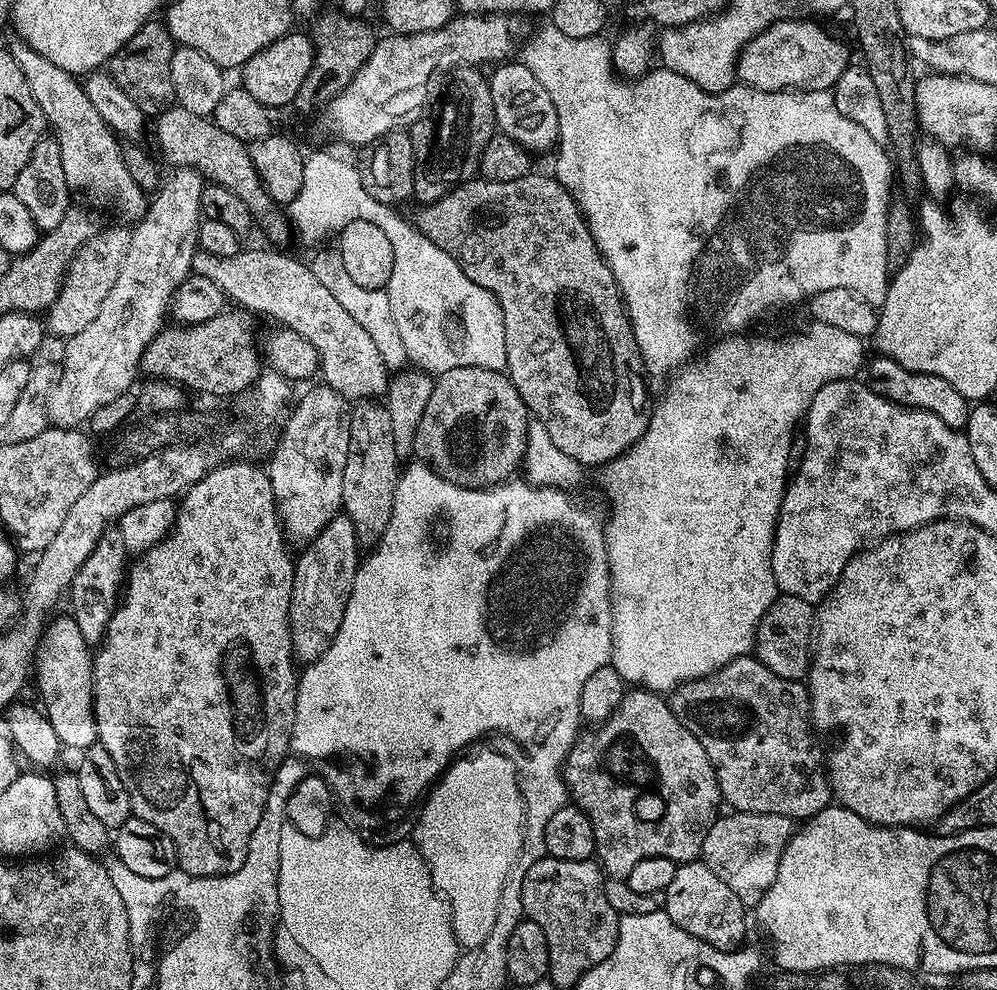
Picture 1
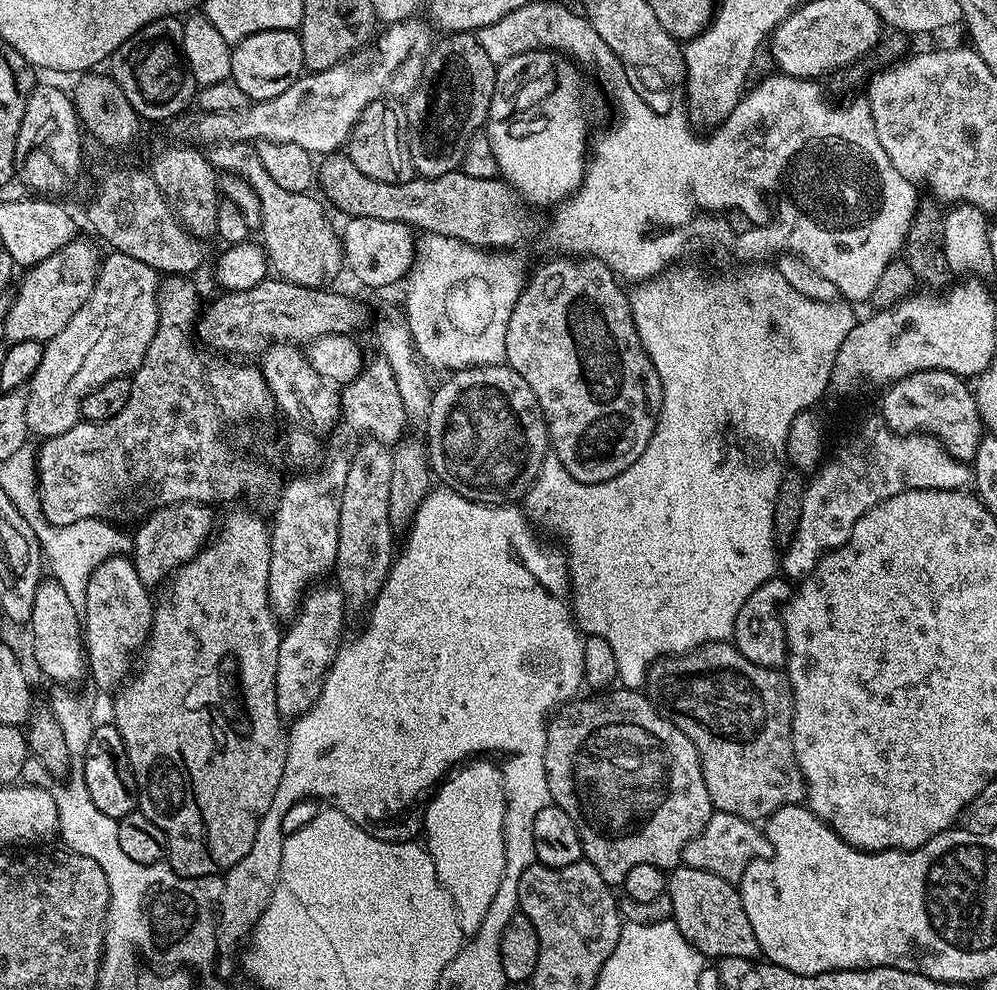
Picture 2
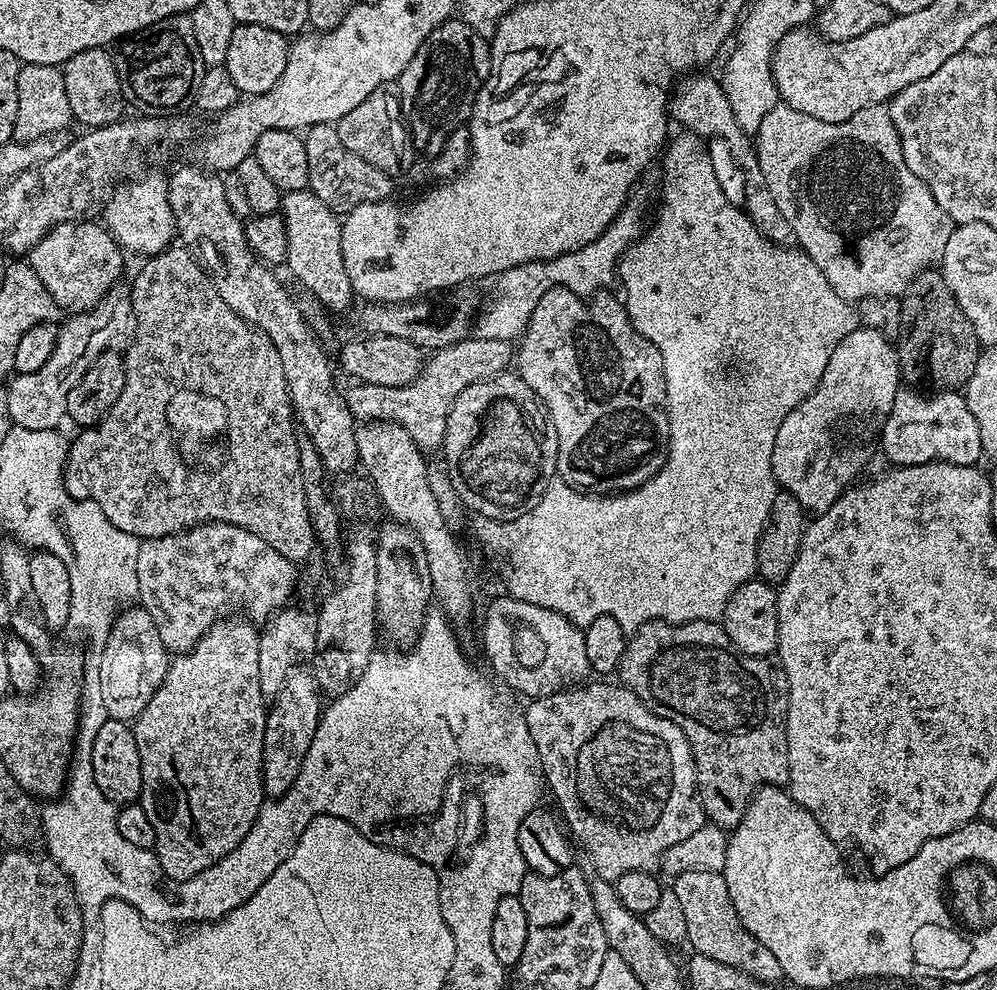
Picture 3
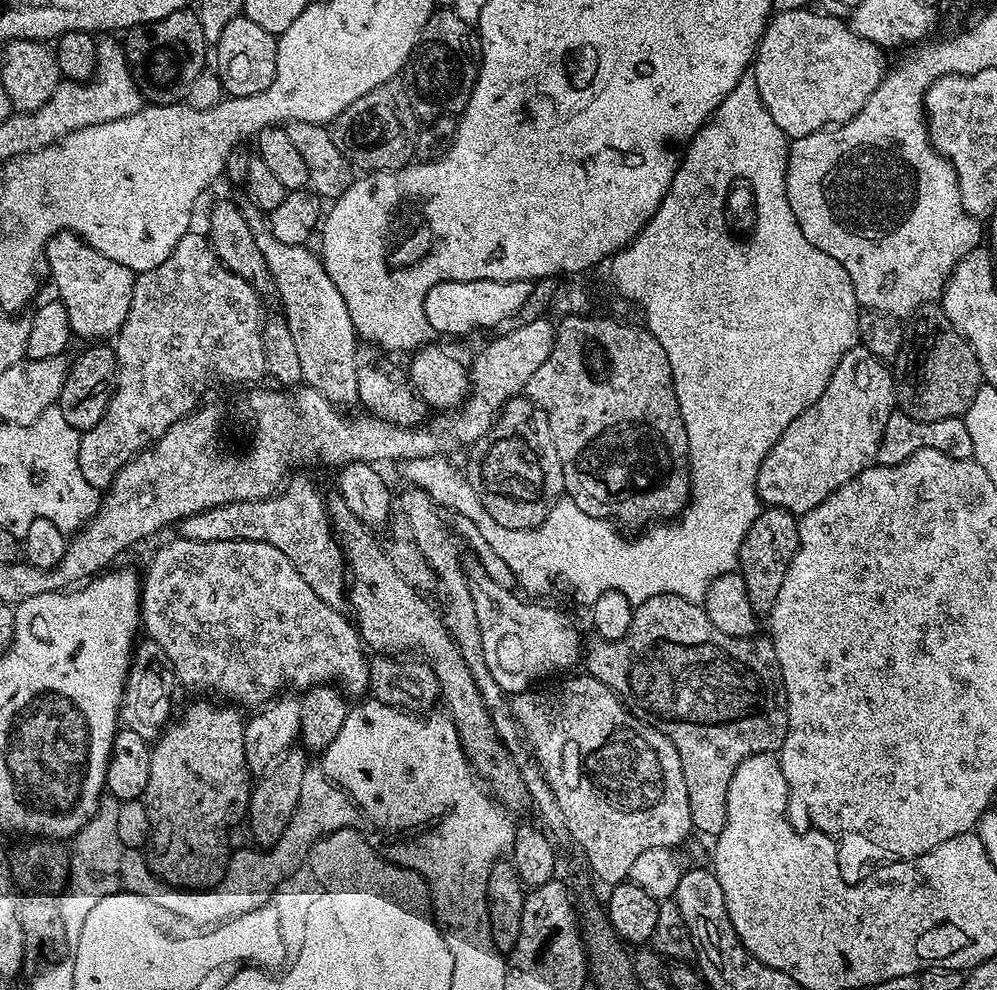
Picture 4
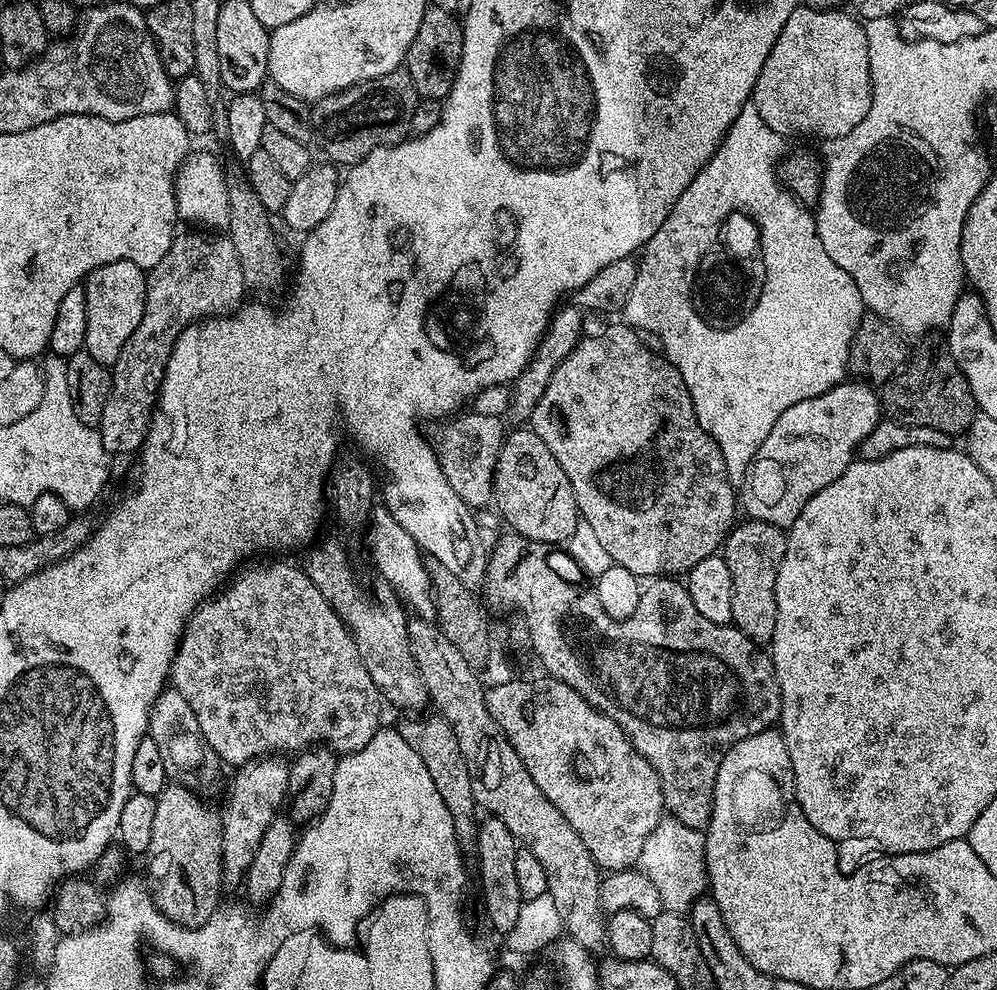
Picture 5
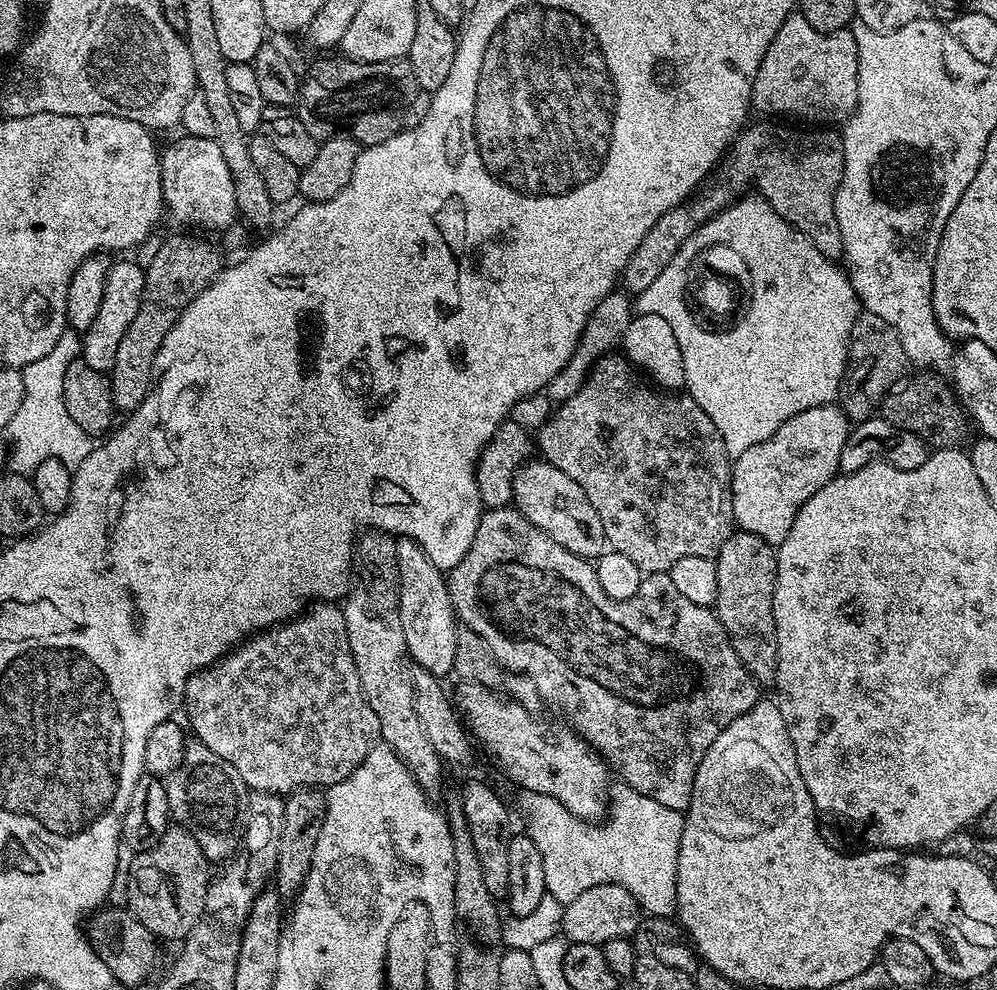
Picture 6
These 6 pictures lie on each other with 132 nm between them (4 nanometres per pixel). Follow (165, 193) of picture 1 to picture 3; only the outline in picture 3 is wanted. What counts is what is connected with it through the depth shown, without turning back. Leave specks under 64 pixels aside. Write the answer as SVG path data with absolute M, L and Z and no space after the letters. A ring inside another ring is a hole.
M117 286L88 312L69 315L68 321L59 325L58 342L50 359L39 370L34 370L34 374L16 374L7 381L10 418L15 427L50 430L59 425L60 419L65 419L70 390L82 382L82 374L94 366L98 354L123 349L129 343L134 327L129 296L127 287Z

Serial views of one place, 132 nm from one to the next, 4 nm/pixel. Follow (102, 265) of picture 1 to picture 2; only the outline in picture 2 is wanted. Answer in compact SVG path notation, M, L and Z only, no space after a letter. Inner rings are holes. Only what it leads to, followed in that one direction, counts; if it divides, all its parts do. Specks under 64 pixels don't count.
M77 238L64 244L58 252L42 262L31 265L20 280L20 289L12 296L12 305L2 322L3 339L17 344L38 340L52 340L78 314L78 310L92 297L100 273L102 252L96 249L97 241Z

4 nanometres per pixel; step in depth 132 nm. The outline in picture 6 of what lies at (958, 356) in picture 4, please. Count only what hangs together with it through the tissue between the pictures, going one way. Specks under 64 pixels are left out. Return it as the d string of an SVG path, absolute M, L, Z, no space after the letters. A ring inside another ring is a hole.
M927 370L910 380L889 392L887 398L880 403L879 419L890 421L893 428L900 432L918 434L933 449L960 448L970 427L970 420L960 404L956 389L943 375Z

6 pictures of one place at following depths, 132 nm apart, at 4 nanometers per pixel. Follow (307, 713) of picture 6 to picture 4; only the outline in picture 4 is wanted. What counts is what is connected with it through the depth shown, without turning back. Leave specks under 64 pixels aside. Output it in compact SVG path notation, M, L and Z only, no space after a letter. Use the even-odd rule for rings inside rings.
M175 538L169 544L164 544L152 556L152 561L148 564L148 569L142 572L142 591L140 594L140 615L142 617L143 631L161 648L166 654L171 671L185 684L188 688L193 688L194 691L200 692L196 694L212 694L208 692L217 692L220 696L229 696L232 700L237 700L240 704L256 704L252 706L263 706L269 700L279 697L283 684L293 684L294 687L300 688L299 690L307 690L317 684L327 684L331 682L333 685L339 686L349 697L360 696L363 697L368 692L368 665L369 661L364 660L364 652L366 653L365 645L362 643L360 633L356 631L353 623L345 616L341 615L342 612L335 608L331 608L326 602L322 602L322 598L318 598L318 594L314 594L314 590L310 590L310 586L306 586L306 578L302 578L302 574L298 574L298 570L290 562L290 558L286 558L286 554L282 554L282 550L278 550L274 546L270 546L266 542L250 542L249 540L227 540L226 542L194 542L193 540L185 540L183 538Z

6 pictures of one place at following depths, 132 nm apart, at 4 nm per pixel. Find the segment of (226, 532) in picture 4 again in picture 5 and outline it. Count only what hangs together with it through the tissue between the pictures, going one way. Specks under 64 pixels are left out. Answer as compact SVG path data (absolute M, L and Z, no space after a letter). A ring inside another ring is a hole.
M322 540L302 561L302 567L314 582L314 586L322 590L322 598L330 602L338 618L352 633L354 642L358 646L358 654L362 654L362 662L366 670L370 670L370 678L374 678L374 686L387 703L389 700L394 707L405 708L408 711L405 713L416 714L427 709L430 701L426 682L422 682L418 662L414 662L414 654L410 650L409 617L399 599L388 590L385 590L381 596L364 597L364 592L356 581L356 572L352 569L352 560L348 557L347 550L336 540Z

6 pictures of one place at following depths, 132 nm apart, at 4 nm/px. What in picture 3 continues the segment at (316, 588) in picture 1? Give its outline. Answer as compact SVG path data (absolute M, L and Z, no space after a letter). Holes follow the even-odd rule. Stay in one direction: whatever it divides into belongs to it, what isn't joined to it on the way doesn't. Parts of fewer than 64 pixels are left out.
M294 670L290 673L282 690L268 708L262 762L264 795L268 798L281 796L283 792L290 790L290 786L294 786L294 778L298 778L302 770L306 750L310 750L310 742L314 742L314 730L318 730L318 722L322 715L322 696L317 689L315 675L311 671L304 671Z

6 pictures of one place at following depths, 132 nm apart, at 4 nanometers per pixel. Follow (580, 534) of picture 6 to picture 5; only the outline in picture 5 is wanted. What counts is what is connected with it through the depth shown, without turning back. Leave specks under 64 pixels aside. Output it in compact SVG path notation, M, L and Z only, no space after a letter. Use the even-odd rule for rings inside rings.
M531 427L521 428L524 428L521 432L509 431L505 435L504 445L498 454L492 487L495 511L503 523L505 520L512 527L509 529L515 535L525 536L545 546L563 545L581 523L570 478L566 478L566 470L558 466L558 458L550 454L546 442L542 442Z

